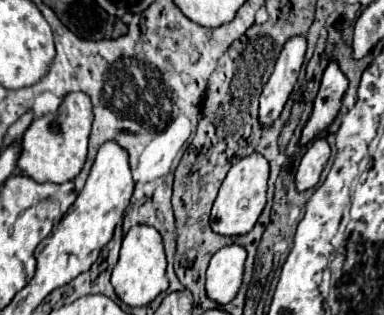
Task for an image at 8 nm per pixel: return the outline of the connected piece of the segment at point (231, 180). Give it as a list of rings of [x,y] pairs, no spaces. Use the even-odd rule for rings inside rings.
[[[252,154],[252,156],[246,156],[242,158],[240,162],[236,162],[230,172],[226,174],[222,186],[220,186],[220,192],[214,200],[214,206],[212,206],[212,214],[210,214],[210,228],[216,232],[216,234],[222,234],[222,236],[242,236],[242,234],[248,234],[260,212],[264,210],[266,206],[266,184],[268,184],[268,162],[264,156],[260,154]]]

